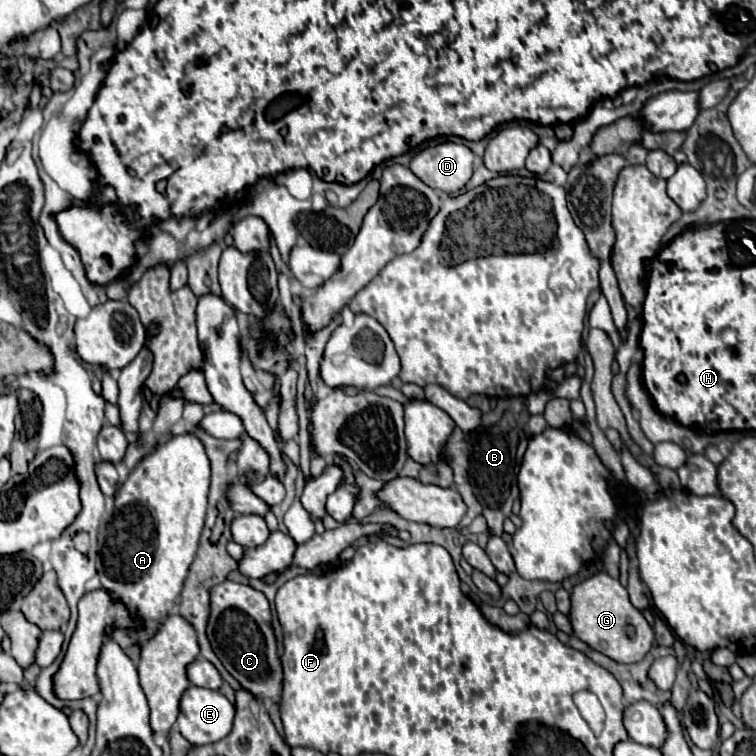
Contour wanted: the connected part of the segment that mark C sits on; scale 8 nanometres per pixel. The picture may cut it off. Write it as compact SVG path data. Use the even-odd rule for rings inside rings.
M223 581L211 589L211 619L207 635L213 651L243 689L249 689L257 699L269 699L275 705L281 705L283 669L271 619L269 601L261 591L233 581Z

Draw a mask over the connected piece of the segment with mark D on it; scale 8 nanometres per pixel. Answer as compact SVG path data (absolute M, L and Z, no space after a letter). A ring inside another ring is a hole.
M439 143L419 151L411 159L411 171L431 189L443 193L461 191L473 175L475 155L461 143Z

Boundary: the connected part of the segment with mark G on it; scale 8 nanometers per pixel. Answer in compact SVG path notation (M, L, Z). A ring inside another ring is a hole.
M595 573L573 587L571 593L571 625L575 637L589 643L595 651L619 663L637 663L653 645L653 631L647 619L629 603L627 589L607 573Z

